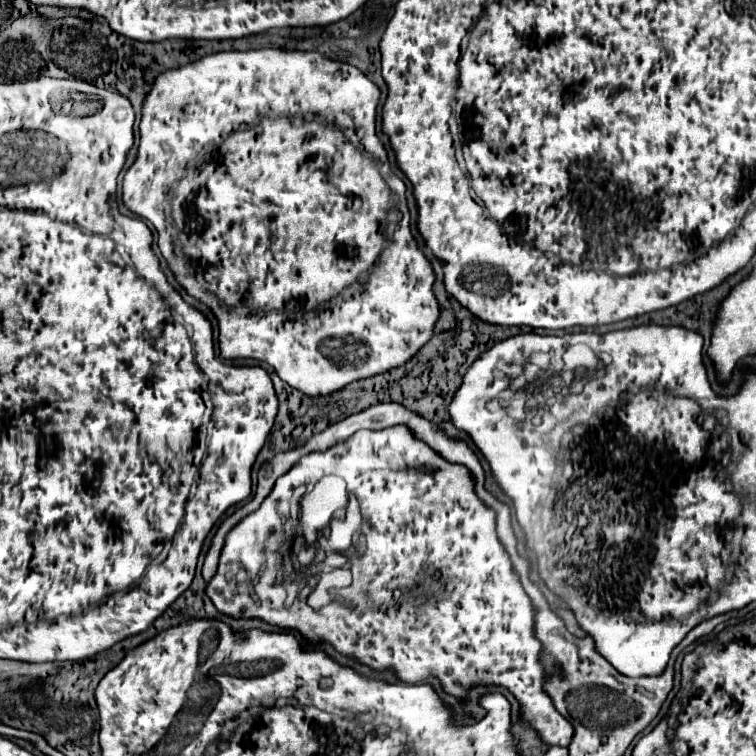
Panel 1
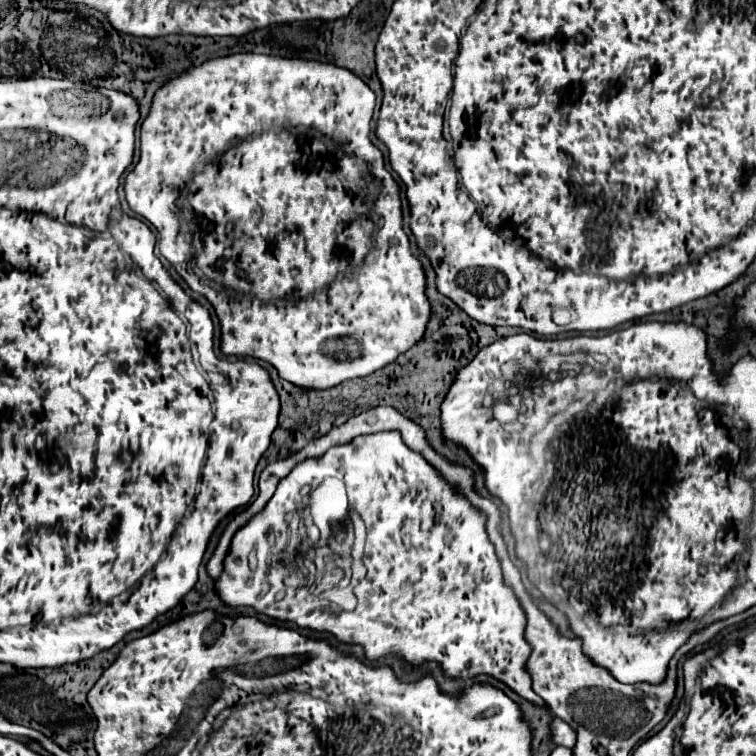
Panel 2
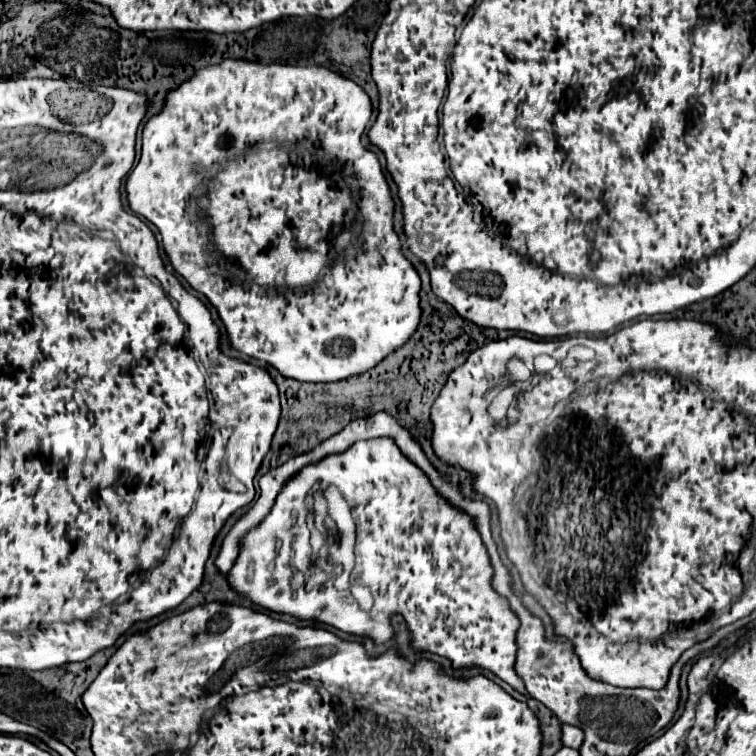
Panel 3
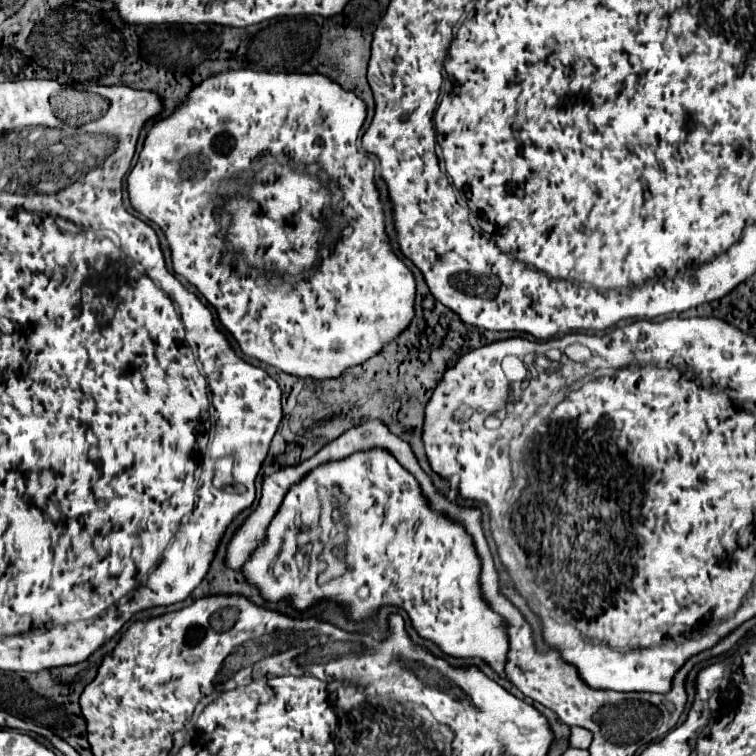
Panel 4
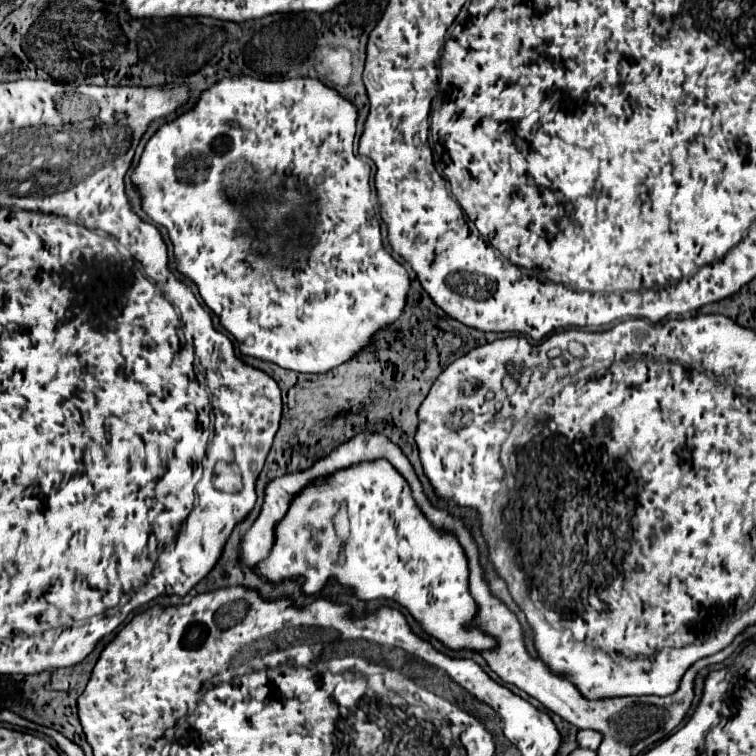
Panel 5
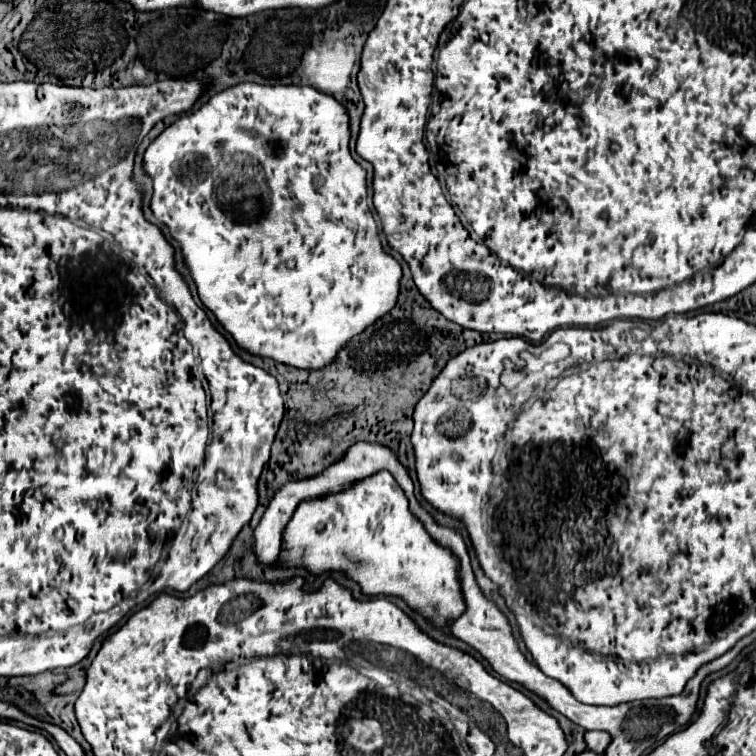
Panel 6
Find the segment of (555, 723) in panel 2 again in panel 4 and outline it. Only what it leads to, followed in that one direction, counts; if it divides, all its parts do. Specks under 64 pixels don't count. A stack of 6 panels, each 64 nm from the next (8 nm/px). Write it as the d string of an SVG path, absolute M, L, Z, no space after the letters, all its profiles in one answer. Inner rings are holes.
M570 728L570 746L572 748L588 748L592 742L592 734L584 728Z

